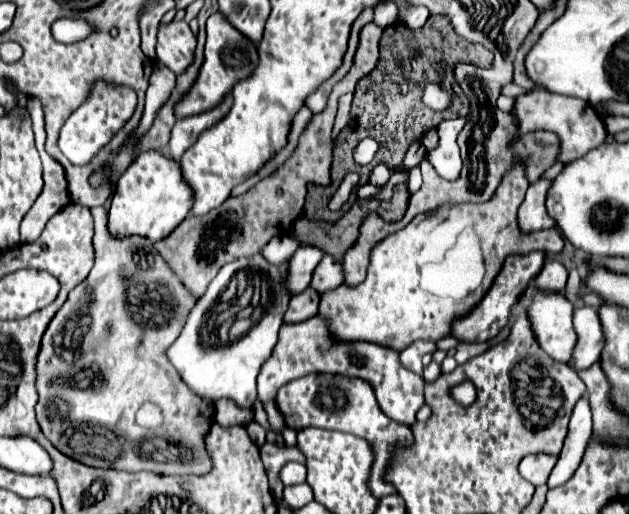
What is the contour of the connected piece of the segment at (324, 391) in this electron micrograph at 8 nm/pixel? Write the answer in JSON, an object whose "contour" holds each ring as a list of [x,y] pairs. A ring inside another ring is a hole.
{"contour":[[[309,374],[305,378],[293,380],[279,388],[277,394],[277,408],[281,410],[285,424],[293,430],[303,430],[309,426],[325,428],[325,430],[339,430],[349,432],[359,438],[365,438],[373,452],[375,452],[375,464],[373,472],[369,476],[369,488],[375,498],[383,498],[389,494],[395,494],[397,490],[393,484],[385,482],[385,468],[389,466],[389,460],[397,446],[411,446],[413,444],[413,432],[409,426],[389,420],[375,400],[375,392],[369,382],[361,378],[349,378],[349,376],[333,376],[333,374]]]}

